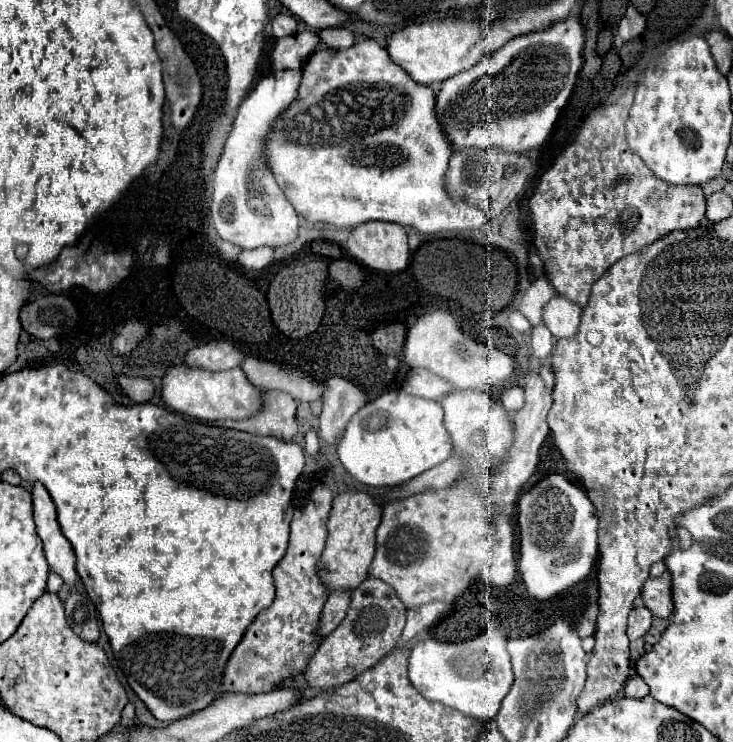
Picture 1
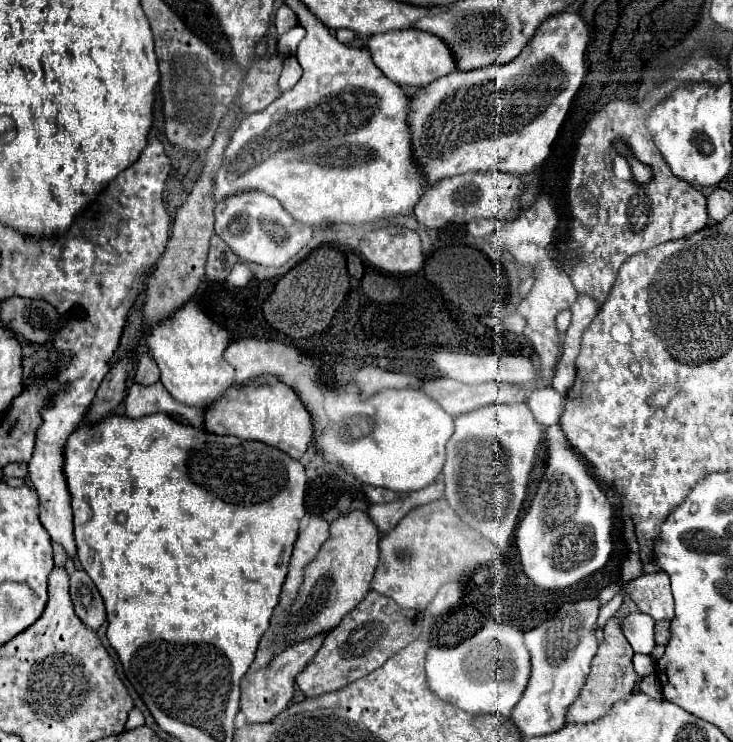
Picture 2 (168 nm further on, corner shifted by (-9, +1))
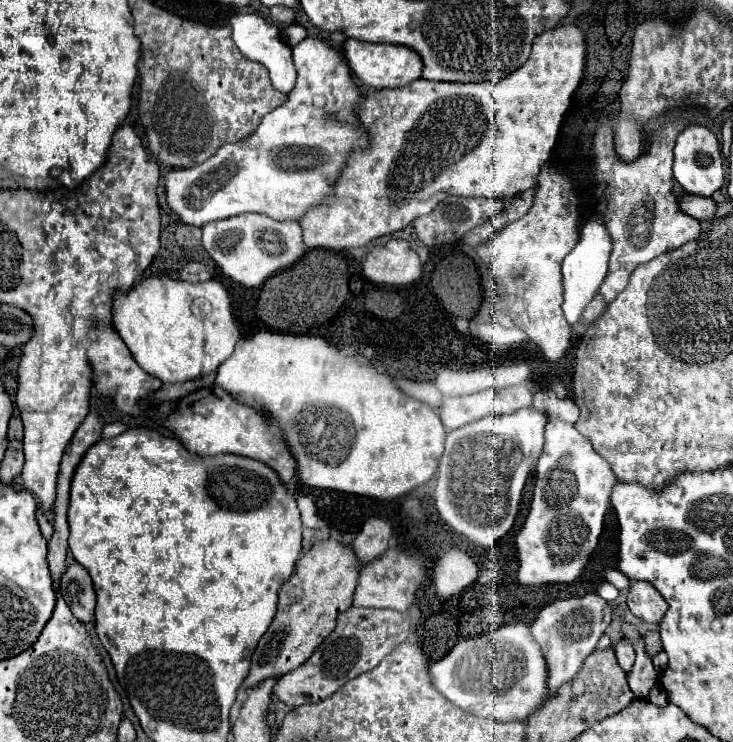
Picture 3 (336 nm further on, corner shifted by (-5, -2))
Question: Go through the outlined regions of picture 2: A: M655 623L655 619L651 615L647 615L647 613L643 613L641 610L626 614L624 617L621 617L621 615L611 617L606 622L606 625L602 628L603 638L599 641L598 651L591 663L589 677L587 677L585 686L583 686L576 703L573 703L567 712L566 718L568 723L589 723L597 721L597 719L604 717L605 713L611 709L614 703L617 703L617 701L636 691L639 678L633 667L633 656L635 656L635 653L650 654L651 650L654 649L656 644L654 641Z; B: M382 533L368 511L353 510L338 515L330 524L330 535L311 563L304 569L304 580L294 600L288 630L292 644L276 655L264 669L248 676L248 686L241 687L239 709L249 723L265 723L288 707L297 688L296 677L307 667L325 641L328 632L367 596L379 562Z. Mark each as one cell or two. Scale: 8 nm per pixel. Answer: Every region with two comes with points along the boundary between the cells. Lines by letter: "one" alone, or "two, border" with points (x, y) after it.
A: two, border (622, 617), (622, 633), (635, 652)
B: two, border (327, 632), (321, 631), (293, 643)

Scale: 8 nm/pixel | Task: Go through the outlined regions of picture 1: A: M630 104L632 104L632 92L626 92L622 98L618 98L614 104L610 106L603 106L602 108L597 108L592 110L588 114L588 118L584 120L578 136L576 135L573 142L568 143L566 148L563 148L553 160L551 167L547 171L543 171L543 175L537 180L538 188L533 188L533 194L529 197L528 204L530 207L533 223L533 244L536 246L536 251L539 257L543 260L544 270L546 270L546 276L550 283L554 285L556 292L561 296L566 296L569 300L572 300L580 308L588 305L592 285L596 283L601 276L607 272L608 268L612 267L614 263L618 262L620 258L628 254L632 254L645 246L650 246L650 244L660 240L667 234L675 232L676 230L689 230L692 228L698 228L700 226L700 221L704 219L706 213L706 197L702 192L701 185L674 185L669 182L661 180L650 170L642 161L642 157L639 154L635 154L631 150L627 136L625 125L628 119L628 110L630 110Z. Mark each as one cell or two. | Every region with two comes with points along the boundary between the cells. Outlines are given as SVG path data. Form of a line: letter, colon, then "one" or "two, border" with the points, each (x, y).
A: one

